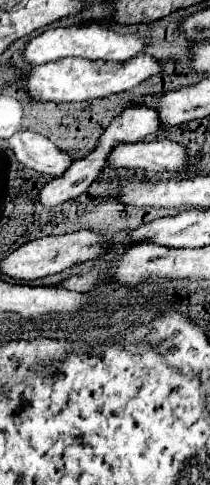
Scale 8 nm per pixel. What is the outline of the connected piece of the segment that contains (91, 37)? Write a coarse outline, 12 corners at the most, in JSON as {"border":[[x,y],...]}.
{"border":[[110,27],[48,29],[22,51],[28,65],[64,57],[126,61],[144,49]]}

